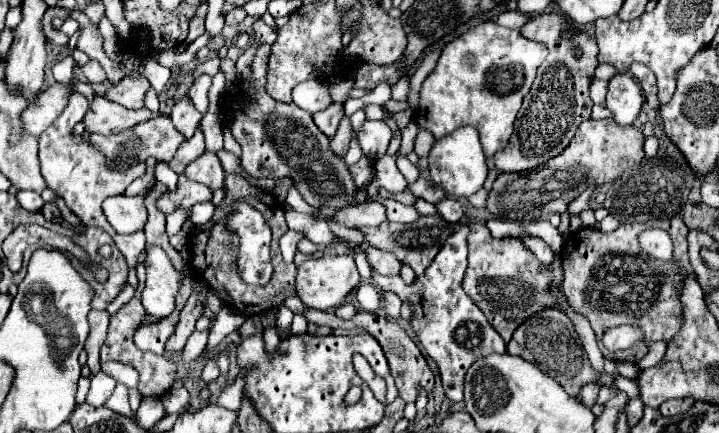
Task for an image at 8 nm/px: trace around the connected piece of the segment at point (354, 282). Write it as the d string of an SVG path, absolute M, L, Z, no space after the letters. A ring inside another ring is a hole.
M321 256L317 260L307 260L301 266L297 266L297 278L295 278L295 290L301 302L309 308L317 310L331 310L343 302L343 298L359 286L359 272L355 266L353 256Z

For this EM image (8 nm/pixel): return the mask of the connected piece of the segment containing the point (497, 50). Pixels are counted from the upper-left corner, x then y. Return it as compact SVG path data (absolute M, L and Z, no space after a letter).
M495 22L469 30L443 48L433 72L425 78L419 114L425 114L427 124L419 126L427 128L435 138L461 126L473 126L479 130L485 156L493 158L507 146L521 102L529 94L545 56L545 44L521 38L519 30L509 30Z

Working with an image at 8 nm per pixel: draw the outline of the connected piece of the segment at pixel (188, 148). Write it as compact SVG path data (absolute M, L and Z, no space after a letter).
M199 124L197 130L195 130L195 134L193 134L193 138L187 140L187 142L183 142L183 144L177 148L173 160L169 162L169 168L171 168L173 172L181 174L181 172L185 170L185 166L191 162L191 158L201 156L203 152L205 152L205 138L203 138L203 130L201 130L201 124Z

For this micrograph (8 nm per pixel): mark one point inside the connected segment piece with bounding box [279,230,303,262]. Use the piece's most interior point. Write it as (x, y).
(288, 243)

